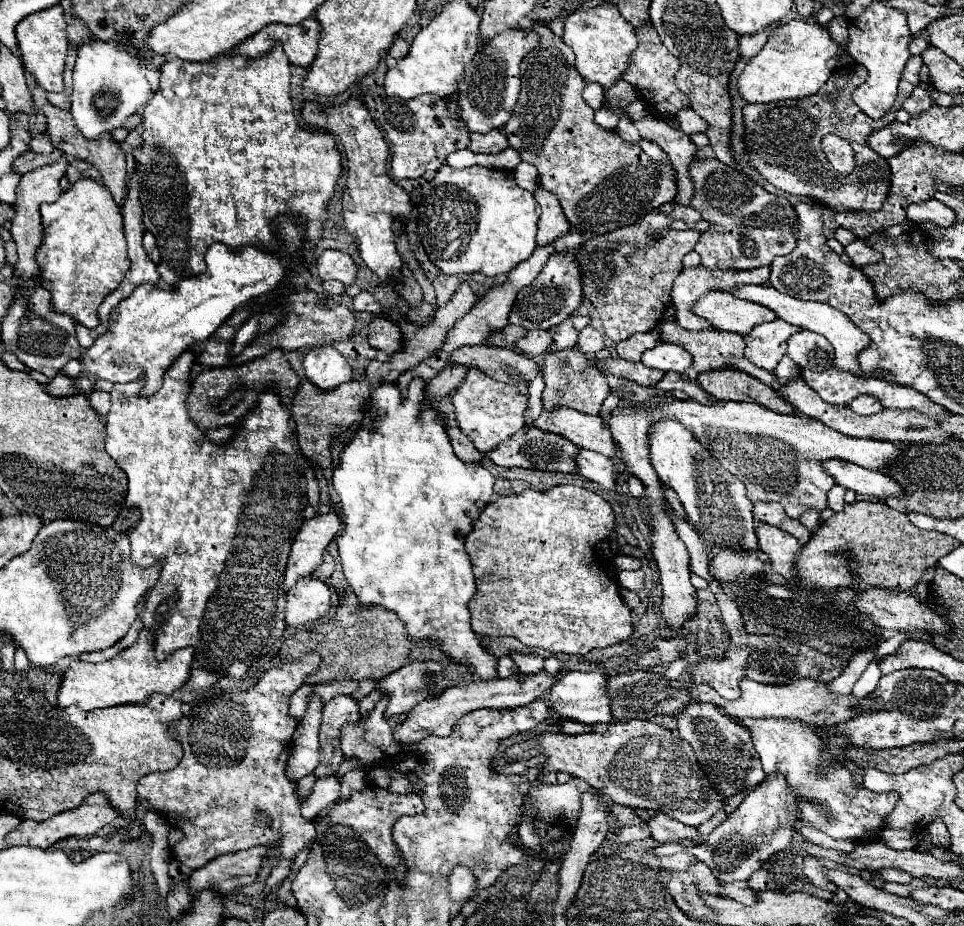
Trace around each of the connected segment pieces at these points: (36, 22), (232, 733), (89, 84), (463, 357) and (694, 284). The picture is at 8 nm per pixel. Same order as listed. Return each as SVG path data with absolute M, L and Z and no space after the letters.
M52 6L40 12L34 12L26 18L22 18L16 24L16 38L18 38L18 48L22 52L22 62L24 68L34 76L34 80L44 86L48 92L62 92L62 72L64 72L64 62L66 62L66 50L68 50L68 40L66 40L66 20L64 20L64 10L62 6Z
M308 652L298 660L274 666L262 672L258 682L248 690L238 690L236 680L224 676L210 688L196 688L194 694L190 694L194 700L184 702L184 716L168 728L168 734L184 748L182 762L170 772L154 772L140 778L138 796L146 798L156 812L164 814L170 826L182 830L184 838L172 846L172 854L190 870L202 868L216 856L262 844L274 844L270 858L296 858L300 850L314 840L314 822L302 818L300 800L296 798L296 784L286 780L286 760L290 754L292 734L298 726L298 720L288 714L290 696L310 674L316 672L320 660L318 652Z
M90 38L88 44L78 46L70 114L88 140L96 140L100 134L120 128L130 114L142 110L150 98L150 92L152 90L146 80L142 60L128 52L124 44Z
M488 344L456 348L450 354L450 360L458 362L458 364L466 364L466 366L478 366L478 368L486 370L486 374L490 374L498 382L510 380L510 376L506 374L504 368L514 368L514 370L522 372L524 380L528 380L528 382L532 382L534 376L540 372L540 368L534 364L534 360L522 356L520 352L510 350L510 348L488 346Z
M696 266L696 268L682 268L682 272L678 274L678 278L674 280L674 290L672 290L672 302L676 306L676 324L684 330L706 330L712 328L704 318L696 316L690 308L692 304L704 296L706 292L718 290L718 288L738 288L742 284L768 284L768 276L770 276L770 268L768 266L760 266L748 272L730 272L730 270L710 270L704 266Z

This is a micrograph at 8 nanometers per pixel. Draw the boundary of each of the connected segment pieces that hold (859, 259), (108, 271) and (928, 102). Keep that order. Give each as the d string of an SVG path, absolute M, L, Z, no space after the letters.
M854 240L852 244L846 246L846 254L854 260L854 266L866 266L866 264L874 264L882 260L882 254L878 254L876 250L868 248L862 240Z
M80 178L56 202L42 204L40 212L44 226L44 244L36 258L42 272L40 284L50 290L56 312L70 314L86 328L96 328L100 324L98 306L118 288L130 268L120 206L104 184Z
M920 82L914 92L906 98L904 102L904 110L910 114L910 116L920 116L922 112L926 112L930 106L934 106L934 98L930 96L928 92L928 84Z

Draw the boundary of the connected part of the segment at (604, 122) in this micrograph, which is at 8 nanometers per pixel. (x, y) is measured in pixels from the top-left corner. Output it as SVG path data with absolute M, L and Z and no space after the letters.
M600 108L600 110L596 110L596 118L594 118L594 122L596 122L600 128L604 128L604 130L615 130L619 119L617 115L610 112L610 110Z

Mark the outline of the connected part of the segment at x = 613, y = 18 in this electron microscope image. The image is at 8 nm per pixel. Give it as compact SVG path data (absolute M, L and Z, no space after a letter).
M600 4L596 8L586 8L586 10L576 10L572 14L568 14L564 18L564 34L562 34L564 44L568 44L576 56L576 70L584 76L584 80L588 82L596 82L604 88L610 88L614 84L614 80L620 80L622 74L626 72L628 64L630 64L630 56L632 52L638 48L638 40L634 34L634 26L630 26L618 12L618 8L614 4Z

